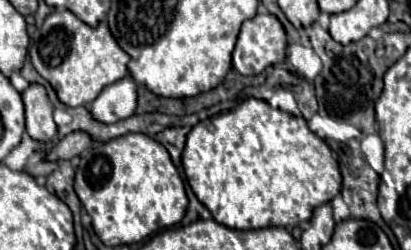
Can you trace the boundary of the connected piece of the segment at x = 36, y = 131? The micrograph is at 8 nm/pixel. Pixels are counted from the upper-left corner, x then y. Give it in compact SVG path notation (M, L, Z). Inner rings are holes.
M32 83L24 93L22 101L26 107L26 131L36 141L52 141L56 139L56 123L52 119L52 103L46 95L46 89L38 83Z

